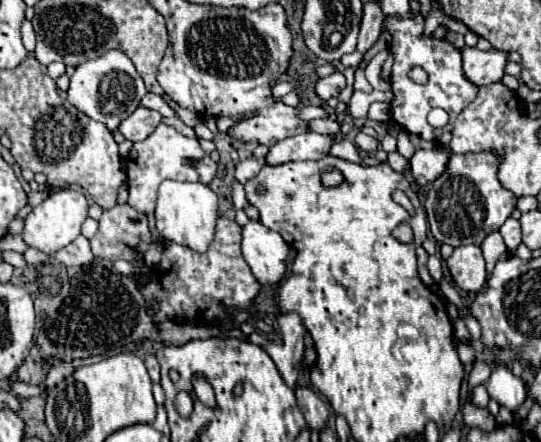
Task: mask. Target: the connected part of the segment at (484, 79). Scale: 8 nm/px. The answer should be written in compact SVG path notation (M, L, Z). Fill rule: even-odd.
M463 47L463 69L467 79L471 79L475 85L489 85L495 81L501 81L505 75L509 53L503 49L491 49L491 51L479 51Z

